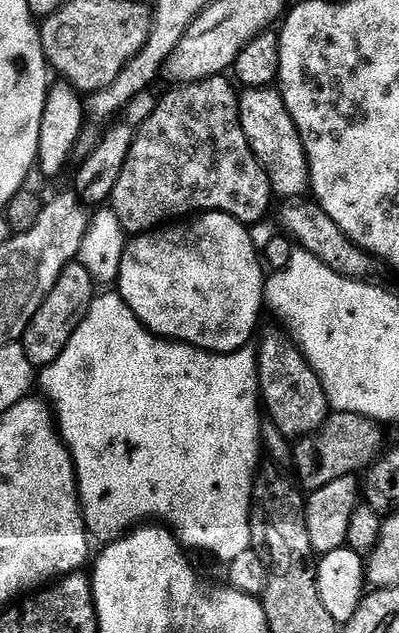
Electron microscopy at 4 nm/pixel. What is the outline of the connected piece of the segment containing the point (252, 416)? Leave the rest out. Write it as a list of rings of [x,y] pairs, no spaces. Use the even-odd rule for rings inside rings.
[[[99,293],[89,305],[89,313],[85,313],[81,325],[77,325],[73,337],[69,337],[69,345],[65,345],[61,357],[42,368],[37,383],[39,387],[43,386],[42,394],[49,400],[57,416],[59,434],[63,436],[64,445],[71,450],[71,459],[75,463],[75,478],[79,480],[79,504],[83,507],[83,520],[92,540],[122,539],[132,529],[148,521],[158,521],[160,524],[169,525],[184,548],[196,547],[199,551],[208,551],[209,554],[216,555],[223,565],[230,565],[240,553],[252,550],[251,485],[261,467],[259,455],[261,457],[263,423],[259,393],[259,357],[254,346],[248,345],[239,351],[212,353],[199,347],[191,347],[188,343],[176,343],[174,339],[162,339],[144,327],[143,322],[135,316],[133,309],[129,309],[129,305],[119,294]]]

